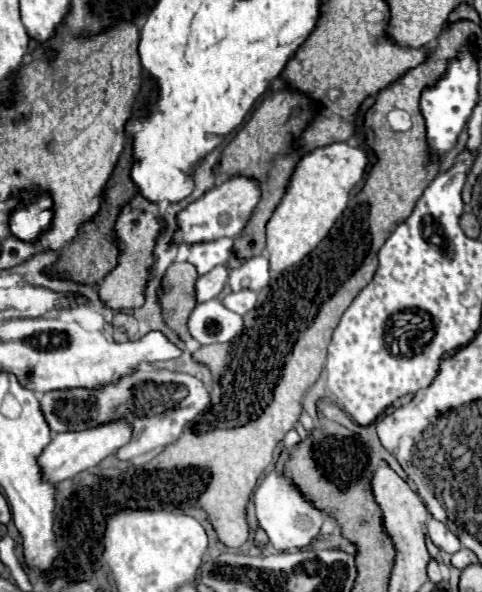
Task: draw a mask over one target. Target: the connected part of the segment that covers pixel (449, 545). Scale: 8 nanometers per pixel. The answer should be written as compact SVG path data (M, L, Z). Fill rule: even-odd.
M434 518L426 524L426 532L428 532L428 536L432 538L432 542L434 542L440 550L444 550L444 552L448 552L448 554L454 554L454 552L458 552L458 550L462 548L462 544L460 544L460 540L456 538L456 534L452 534L442 522L438 522L438 520L434 520Z

